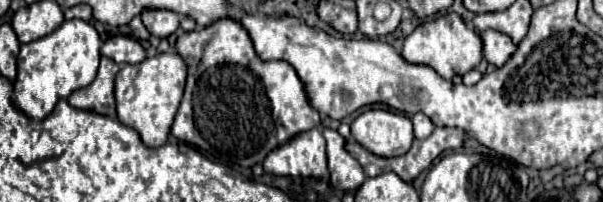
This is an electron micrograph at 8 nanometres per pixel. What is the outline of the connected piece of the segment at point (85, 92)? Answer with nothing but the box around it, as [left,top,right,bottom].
[67,58,119,118]

